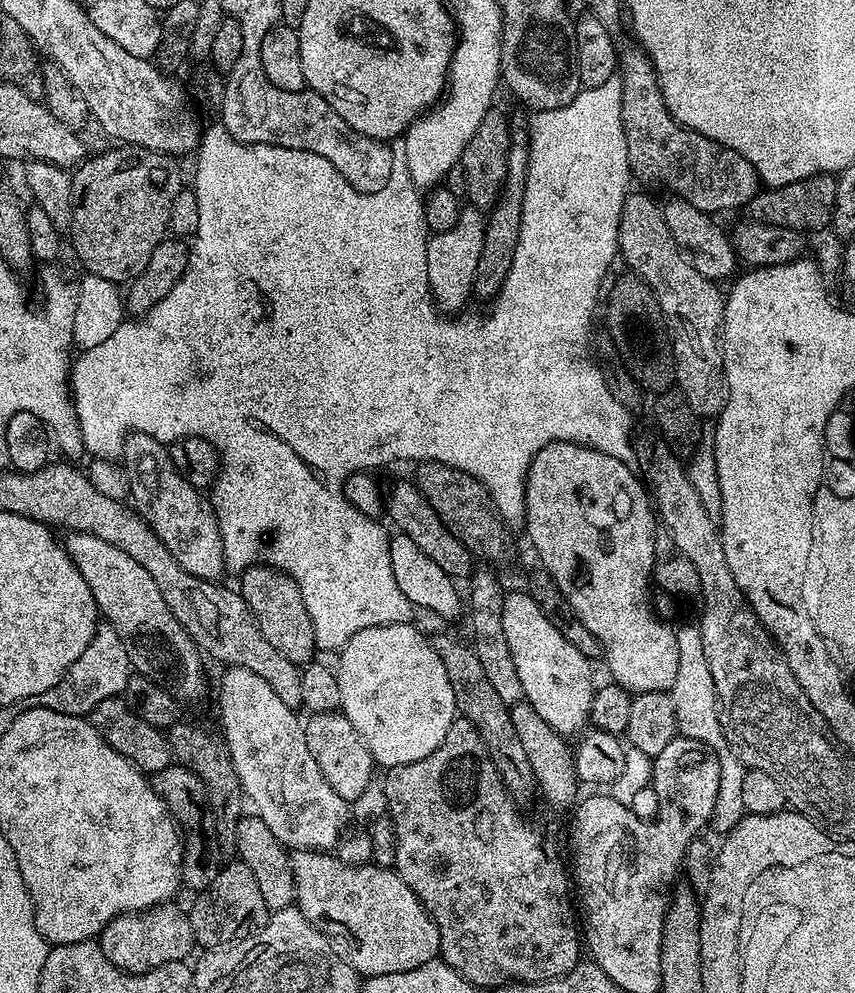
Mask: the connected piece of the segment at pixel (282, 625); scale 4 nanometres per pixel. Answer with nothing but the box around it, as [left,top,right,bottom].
[238,566,318,666]

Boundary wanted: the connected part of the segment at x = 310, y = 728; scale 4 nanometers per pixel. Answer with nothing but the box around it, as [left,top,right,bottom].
[304,712,374,802]

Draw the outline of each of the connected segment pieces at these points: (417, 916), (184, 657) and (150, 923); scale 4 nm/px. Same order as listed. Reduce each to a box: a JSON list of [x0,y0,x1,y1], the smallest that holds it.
[[290,851,440,977],[66,531,204,700],[98,903,196,972]]

